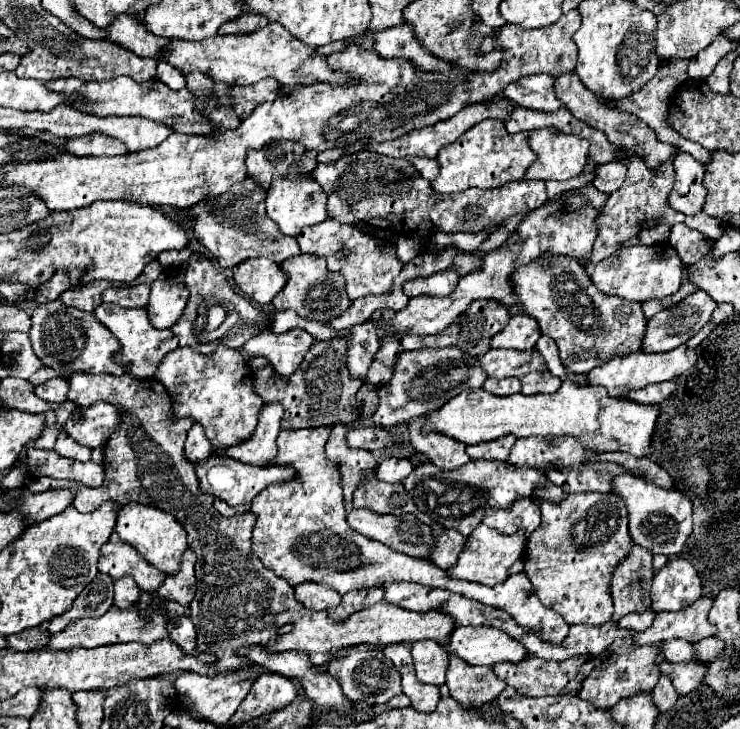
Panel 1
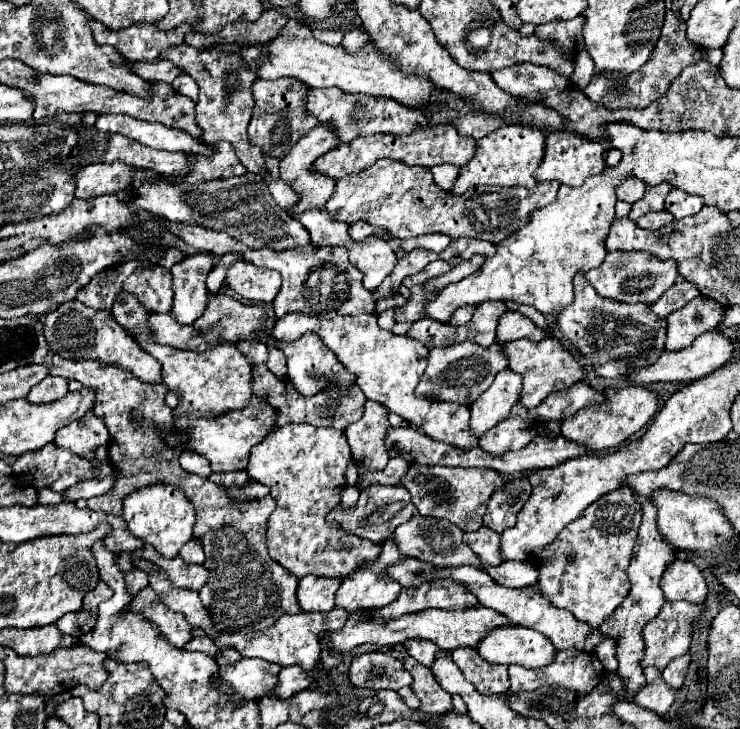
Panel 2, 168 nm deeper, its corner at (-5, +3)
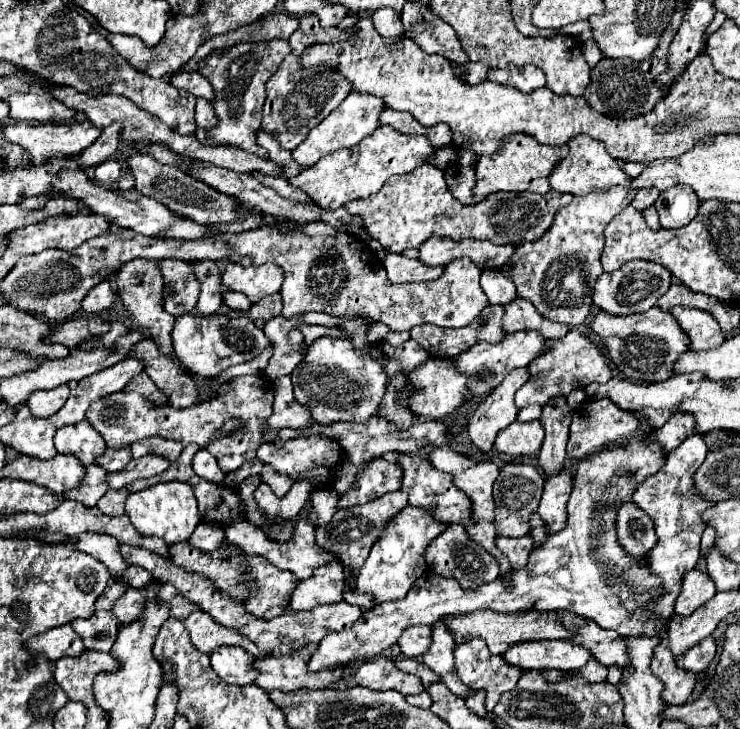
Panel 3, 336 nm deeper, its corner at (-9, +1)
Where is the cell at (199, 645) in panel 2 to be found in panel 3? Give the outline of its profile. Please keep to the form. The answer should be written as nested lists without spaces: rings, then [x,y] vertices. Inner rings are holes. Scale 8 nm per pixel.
[[[223,646],[211,652],[211,666],[227,684],[253,684],[257,674],[251,662],[255,662],[255,658],[239,646]]]

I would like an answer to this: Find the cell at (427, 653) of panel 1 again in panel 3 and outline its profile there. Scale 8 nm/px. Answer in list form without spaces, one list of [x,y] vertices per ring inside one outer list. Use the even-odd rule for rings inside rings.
[[[413,626],[411,630],[405,630],[399,636],[399,646],[405,658],[419,658],[427,652],[427,646],[431,642],[431,628],[429,626]]]

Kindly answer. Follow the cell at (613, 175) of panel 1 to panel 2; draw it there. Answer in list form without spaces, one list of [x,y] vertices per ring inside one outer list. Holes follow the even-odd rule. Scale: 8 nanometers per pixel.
[[[629,176],[627,180],[623,180],[623,184],[619,184],[619,188],[615,188],[615,192],[617,192],[619,200],[625,200],[625,202],[633,204],[639,198],[643,198],[645,184],[643,184],[643,180],[639,180],[635,176]]]

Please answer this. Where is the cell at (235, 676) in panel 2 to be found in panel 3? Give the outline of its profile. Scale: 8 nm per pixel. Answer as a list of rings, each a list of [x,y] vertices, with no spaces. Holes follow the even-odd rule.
[[[301,646],[301,650],[295,650],[295,654],[283,658],[257,658],[255,668],[261,674],[257,676],[255,684],[265,692],[271,692],[275,688],[291,692],[301,688],[323,690],[341,680],[345,666],[339,666],[339,670],[319,670],[319,674],[311,674],[307,670],[307,658],[311,658],[311,654],[315,654],[315,646]]]

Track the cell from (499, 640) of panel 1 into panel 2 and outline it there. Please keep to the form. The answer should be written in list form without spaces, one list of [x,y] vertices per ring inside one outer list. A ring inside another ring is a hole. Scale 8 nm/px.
[[[523,626],[493,628],[477,644],[479,656],[493,664],[519,664],[523,668],[541,668],[553,660],[555,646],[539,632]]]

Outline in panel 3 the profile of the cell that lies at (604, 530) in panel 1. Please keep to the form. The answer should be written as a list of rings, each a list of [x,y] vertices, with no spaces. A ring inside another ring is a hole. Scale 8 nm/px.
[[[627,502],[619,508],[617,514],[617,536],[619,544],[633,556],[643,558],[651,546],[655,546],[655,524],[635,502]]]

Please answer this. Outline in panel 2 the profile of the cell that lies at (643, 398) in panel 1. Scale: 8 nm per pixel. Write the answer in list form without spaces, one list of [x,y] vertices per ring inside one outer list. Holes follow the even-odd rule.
[[[629,386],[629,388],[621,388],[621,390],[607,388],[603,392],[609,398],[609,404],[603,404],[603,408],[599,406],[599,408],[587,408],[583,412],[577,412],[575,416],[571,416],[571,420],[565,420],[561,424],[561,434],[567,440],[585,444],[585,446],[593,448],[595,452],[613,450],[615,446],[619,446],[623,440],[627,440],[629,436],[639,432],[653,418],[653,414],[659,408],[657,394],[643,386]]]

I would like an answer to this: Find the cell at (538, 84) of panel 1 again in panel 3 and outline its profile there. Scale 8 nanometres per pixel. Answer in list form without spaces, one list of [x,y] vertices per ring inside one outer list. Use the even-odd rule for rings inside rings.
[[[523,66],[523,68],[515,68],[515,70],[491,68],[487,80],[505,84],[505,86],[513,86],[513,88],[521,90],[523,94],[531,94],[531,90],[545,86],[545,74],[537,66]]]

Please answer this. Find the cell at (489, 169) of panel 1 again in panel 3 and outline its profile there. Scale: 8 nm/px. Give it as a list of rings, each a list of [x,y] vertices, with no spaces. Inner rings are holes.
[[[515,134],[505,140],[503,148],[499,148],[491,156],[481,156],[475,172],[477,172],[477,186],[475,186],[475,202],[481,202],[493,192],[537,192],[547,194],[551,190],[549,186],[549,174],[569,154],[567,146],[543,146],[535,142],[535,138],[527,134]]]

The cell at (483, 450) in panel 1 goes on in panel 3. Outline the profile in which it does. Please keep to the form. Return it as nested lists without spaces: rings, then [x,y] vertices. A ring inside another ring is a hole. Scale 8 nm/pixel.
[[[539,420],[533,422],[511,422],[495,438],[495,448],[509,456],[527,456],[535,454],[541,448],[545,430]]]

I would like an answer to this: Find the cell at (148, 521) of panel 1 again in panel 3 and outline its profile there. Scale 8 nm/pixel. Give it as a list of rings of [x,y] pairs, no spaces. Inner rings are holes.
[[[179,480],[159,482],[141,492],[133,492],[127,498],[125,508],[127,508],[127,516],[131,518],[131,524],[143,536],[157,536],[157,538],[163,538],[167,544],[189,540],[195,526],[201,522],[193,488],[187,482],[179,482]]]

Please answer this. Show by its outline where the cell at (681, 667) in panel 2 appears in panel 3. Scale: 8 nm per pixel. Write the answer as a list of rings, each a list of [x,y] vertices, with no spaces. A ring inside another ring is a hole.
[[[707,636],[705,640],[697,642],[691,650],[687,650],[687,654],[683,654],[683,658],[677,660],[677,666],[683,670],[693,670],[693,672],[703,672],[709,662],[715,658],[715,636]]]

